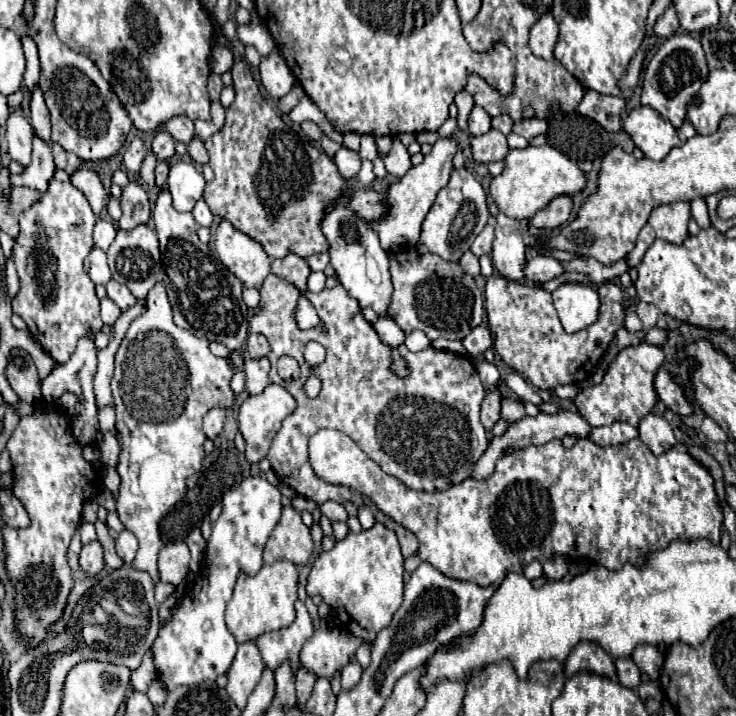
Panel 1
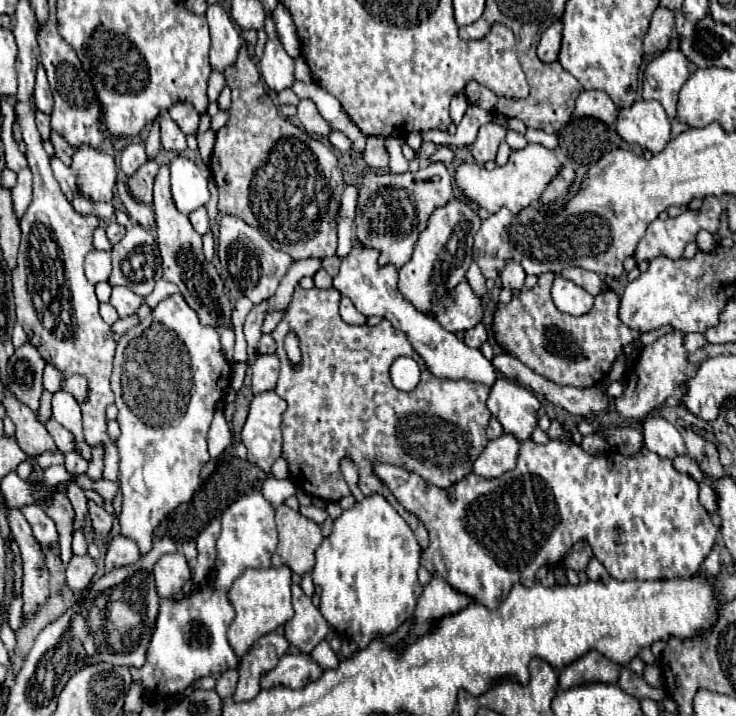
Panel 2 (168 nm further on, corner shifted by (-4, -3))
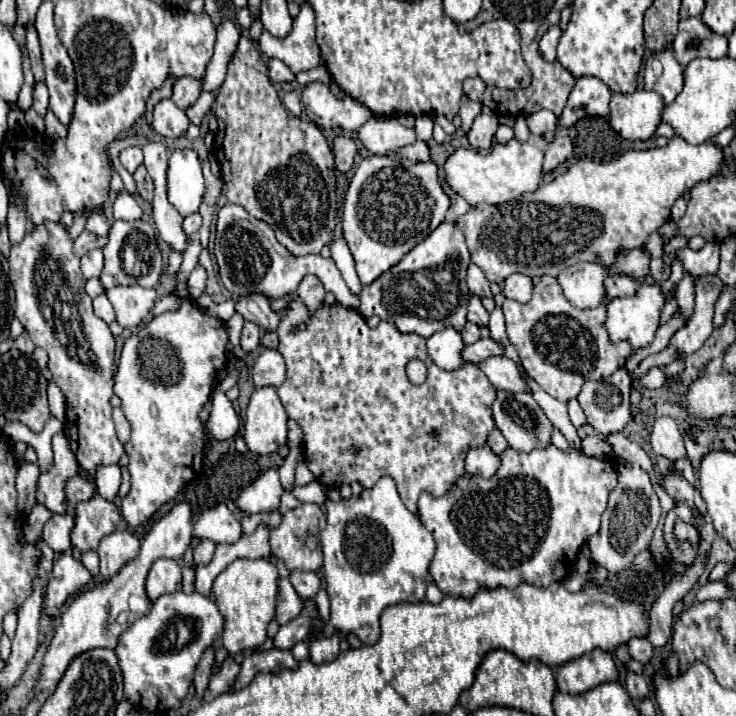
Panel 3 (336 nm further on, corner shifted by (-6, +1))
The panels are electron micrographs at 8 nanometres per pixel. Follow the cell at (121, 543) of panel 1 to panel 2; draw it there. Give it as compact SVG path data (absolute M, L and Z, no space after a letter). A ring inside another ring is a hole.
M114 536L108 542L104 562L106 562L106 570L112 570L112 568L122 568L122 566L136 564L138 558L140 558L140 550L138 550L134 540L128 540L124 536Z

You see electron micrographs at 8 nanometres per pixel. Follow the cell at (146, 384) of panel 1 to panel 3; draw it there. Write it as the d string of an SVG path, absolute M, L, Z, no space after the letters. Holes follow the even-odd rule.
M180 298L178 310L168 310L148 322L142 330L134 332L126 338L120 362L114 376L114 394L122 400L124 416L132 426L130 440L124 444L124 450L130 458L130 492L122 500L122 518L126 520L128 528L134 530L142 522L146 522L160 506L168 500L174 500L188 482L196 478L202 470L202 456L204 446L208 442L208 428L200 418L204 404L212 396L214 380L218 372L228 364L226 354L228 332L226 324L206 312L202 312L192 300Z

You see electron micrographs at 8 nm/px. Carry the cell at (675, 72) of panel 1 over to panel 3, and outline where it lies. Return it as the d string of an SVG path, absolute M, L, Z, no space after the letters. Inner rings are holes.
M672 48L656 52L654 58L658 58L662 62L664 70L656 78L652 74L650 64L646 64L646 76L644 76L646 90L656 90L658 94L662 94L662 98L664 98L666 104L672 104L674 98L678 96L678 92L682 92L682 88L684 88L684 68L678 64Z

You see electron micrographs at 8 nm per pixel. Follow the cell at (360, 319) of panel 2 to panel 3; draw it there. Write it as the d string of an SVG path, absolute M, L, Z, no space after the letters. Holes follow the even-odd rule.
M224 204L218 212L218 230L216 230L216 260L220 268L220 280L224 288L232 296L252 296L264 294L268 298L282 298L284 294L296 292L298 284L306 274L314 274L322 280L328 292L336 294L336 300L346 308L360 308L360 298L350 292L344 278L340 276L334 260L326 260L318 254L294 256L290 254L274 236L274 230L262 222L252 218L242 206Z

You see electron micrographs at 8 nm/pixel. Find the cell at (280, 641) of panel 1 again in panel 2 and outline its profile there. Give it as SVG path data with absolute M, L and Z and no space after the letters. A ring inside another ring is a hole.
M298 582L292 584L292 606L294 618L284 624L284 636L296 648L314 648L326 638L330 626L312 600L302 592Z

